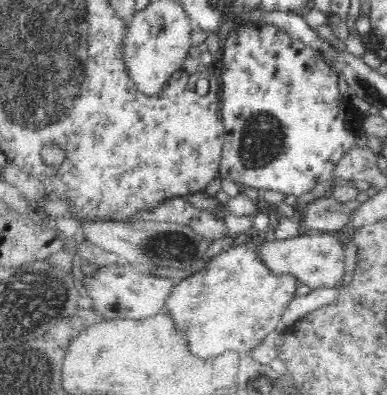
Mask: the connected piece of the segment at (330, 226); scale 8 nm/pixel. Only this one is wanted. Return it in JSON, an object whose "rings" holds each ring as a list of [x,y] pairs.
{"rings":[[[319,197],[305,207],[299,229],[304,233],[336,232],[343,228],[351,213],[359,206],[360,203],[356,200],[339,203],[331,197]]]}

